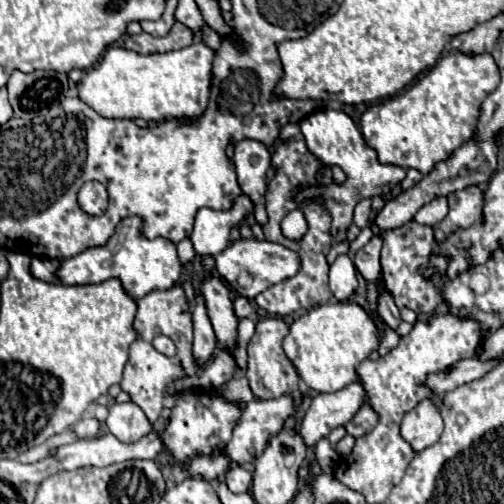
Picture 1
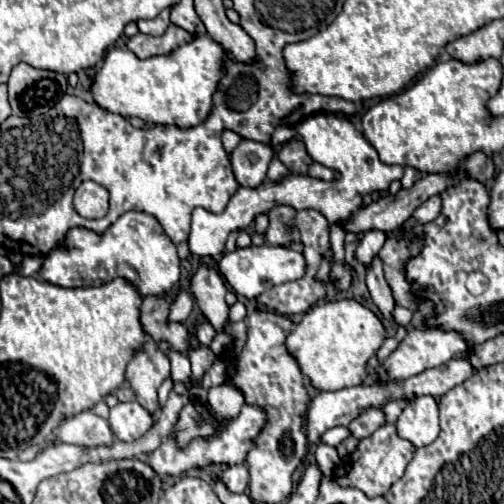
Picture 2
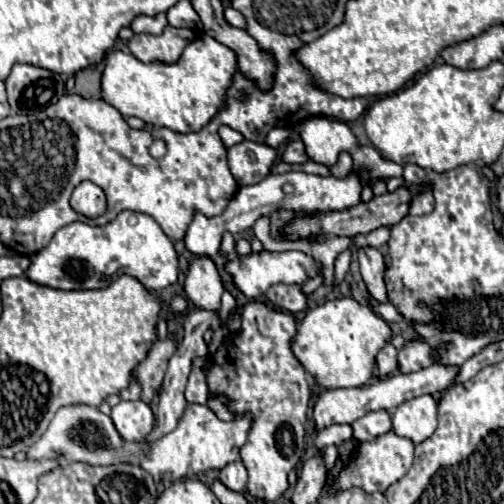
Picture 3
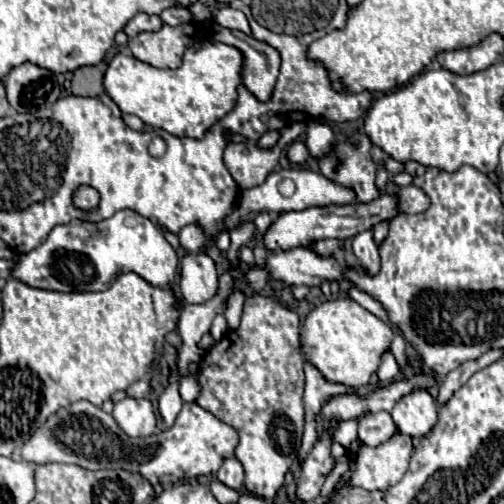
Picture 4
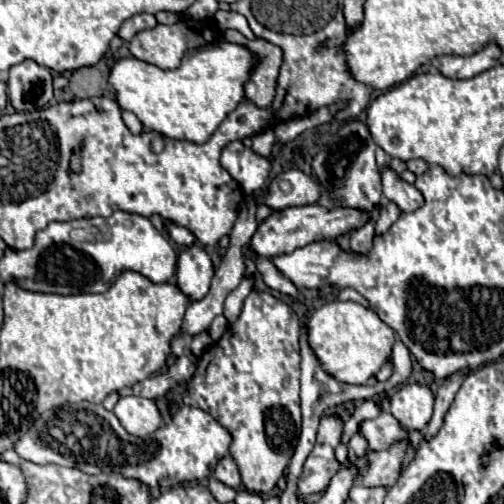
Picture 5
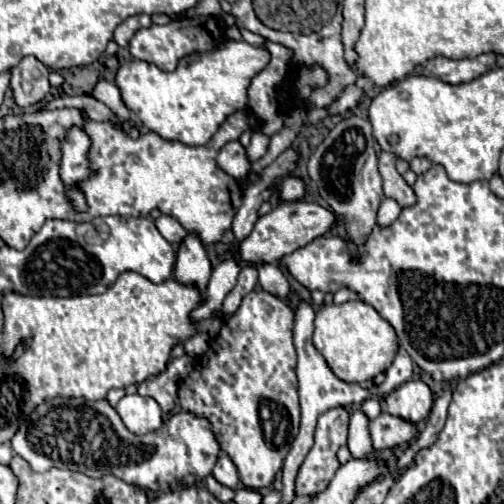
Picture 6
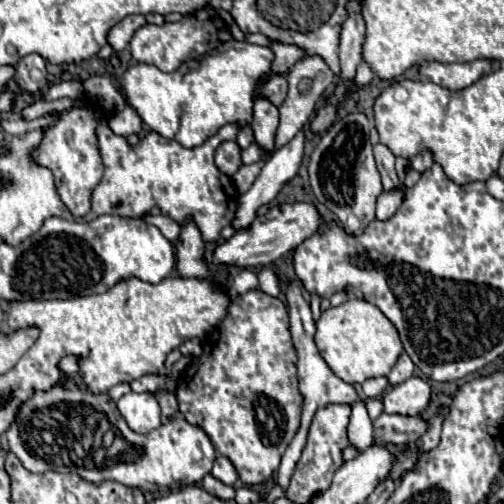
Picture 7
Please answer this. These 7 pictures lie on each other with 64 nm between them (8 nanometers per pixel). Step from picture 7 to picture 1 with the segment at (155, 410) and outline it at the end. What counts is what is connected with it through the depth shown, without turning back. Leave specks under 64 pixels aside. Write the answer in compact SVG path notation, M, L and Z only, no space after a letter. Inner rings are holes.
M116 402L110 408L106 426L120 442L126 442L126 444L136 442L144 438L148 432L152 432L152 424L134 402L126 402L126 404Z

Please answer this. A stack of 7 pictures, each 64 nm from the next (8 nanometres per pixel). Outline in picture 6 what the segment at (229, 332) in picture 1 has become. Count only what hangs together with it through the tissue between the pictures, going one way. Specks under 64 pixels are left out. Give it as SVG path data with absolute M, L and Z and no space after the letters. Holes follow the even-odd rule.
M188 234L178 248L174 278L184 286L194 286L204 292L208 288L210 272L212 264L208 260L204 244L196 234Z

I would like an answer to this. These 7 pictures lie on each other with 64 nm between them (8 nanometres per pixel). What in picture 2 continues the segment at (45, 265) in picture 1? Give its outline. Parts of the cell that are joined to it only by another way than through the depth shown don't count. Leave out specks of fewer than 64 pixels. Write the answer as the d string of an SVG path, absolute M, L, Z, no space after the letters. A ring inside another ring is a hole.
M26 256L20 264L20 274L24 276L38 276L42 270L42 260L36 256Z

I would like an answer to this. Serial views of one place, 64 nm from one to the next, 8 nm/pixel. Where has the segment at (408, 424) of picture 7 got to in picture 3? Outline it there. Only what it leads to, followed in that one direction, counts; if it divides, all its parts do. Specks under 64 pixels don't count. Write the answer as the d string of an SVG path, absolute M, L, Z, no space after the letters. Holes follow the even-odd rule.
M376 410L376 412L368 412L368 416L362 416L360 420L356 420L356 424L352 424L352 428L354 428L354 438L358 442L366 442L366 440L374 440L376 436L392 430L392 418L384 410Z

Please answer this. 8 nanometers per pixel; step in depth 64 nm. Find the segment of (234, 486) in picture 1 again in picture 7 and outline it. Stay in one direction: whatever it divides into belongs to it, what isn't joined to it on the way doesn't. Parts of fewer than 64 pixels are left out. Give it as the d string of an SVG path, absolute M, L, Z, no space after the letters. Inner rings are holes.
M218 456L216 462L214 462L214 468L212 468L212 476L218 478L220 482L224 482L226 486L234 486L236 480L238 480L238 472L236 468L232 466L232 462L226 458L226 456Z

